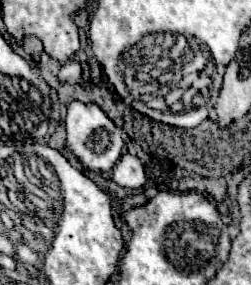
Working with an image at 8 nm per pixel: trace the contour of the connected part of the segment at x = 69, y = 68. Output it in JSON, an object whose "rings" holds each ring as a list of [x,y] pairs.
{"rings":[[[66,61],[62,67],[60,67],[60,73],[58,73],[58,79],[60,81],[68,81],[68,83],[76,83],[80,81],[80,75],[82,75],[82,65],[80,61]]]}

